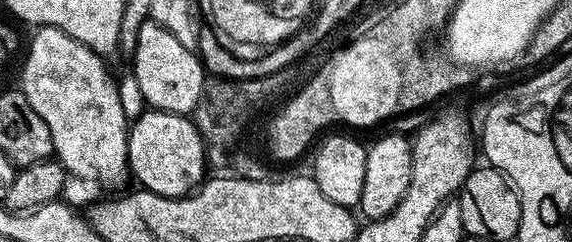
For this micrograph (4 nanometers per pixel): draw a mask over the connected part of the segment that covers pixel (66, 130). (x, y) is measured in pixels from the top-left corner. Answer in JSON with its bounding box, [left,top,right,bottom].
[19,27,130,183]

